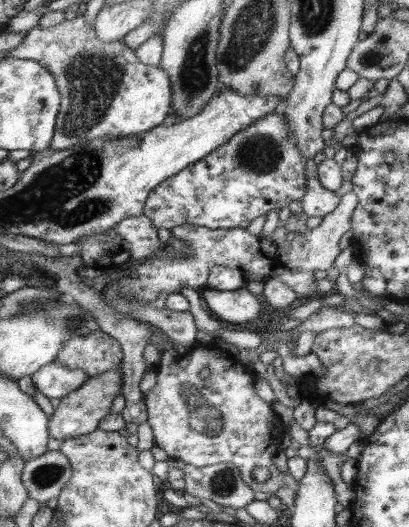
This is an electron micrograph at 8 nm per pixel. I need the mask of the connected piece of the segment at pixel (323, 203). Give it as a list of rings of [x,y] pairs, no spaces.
[[[314,159],[307,163],[307,195],[300,198],[304,215],[308,217],[324,217],[333,212],[340,203],[335,191],[330,191],[318,180],[318,163]]]

